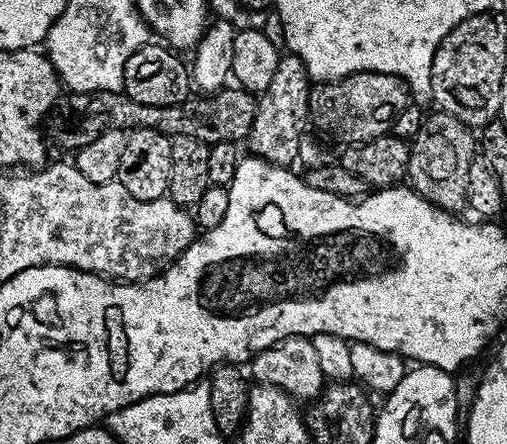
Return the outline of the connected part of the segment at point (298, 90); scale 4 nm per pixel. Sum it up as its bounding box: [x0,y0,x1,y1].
[246,53,312,167]

